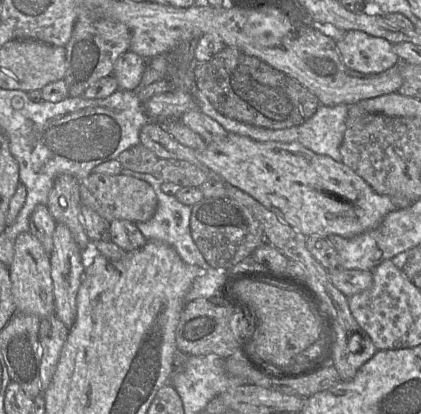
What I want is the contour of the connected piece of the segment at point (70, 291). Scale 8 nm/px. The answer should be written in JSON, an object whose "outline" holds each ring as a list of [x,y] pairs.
{"outline":[[[57,223],[50,254],[54,314],[69,330],[77,315],[77,294],[85,271],[82,251],[67,226]]]}

